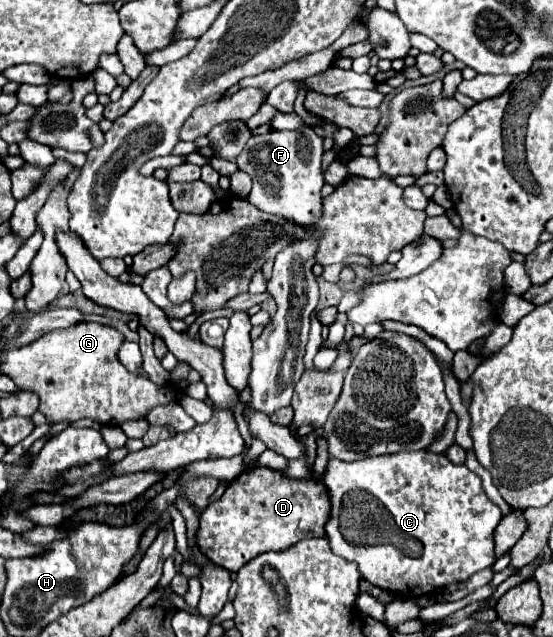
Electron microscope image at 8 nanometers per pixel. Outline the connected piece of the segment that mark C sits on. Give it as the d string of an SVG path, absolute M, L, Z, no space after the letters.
M399 451L395 455L379 455L379 457L371 457L371 459L363 459L363 461L353 461L353 463L329 459L327 471L323 475L323 483L331 491L331 519L327 521L325 531L327 531L327 539L331 543L331 549L335 549L335 555L339 555L347 561L355 561L359 565L363 579L371 581L373 585L377 585L385 591L395 593L401 599L417 599L421 595L433 595L437 589L449 585L449 583L455 583L455 581L465 581L473 573L477 573L485 567L491 567L495 563L493 531L501 521L501 511L497 505L493 505L487 499L485 491L481 489L481 479L475 473L471 473L465 465L453 465L445 455L437 455L431 451Z

